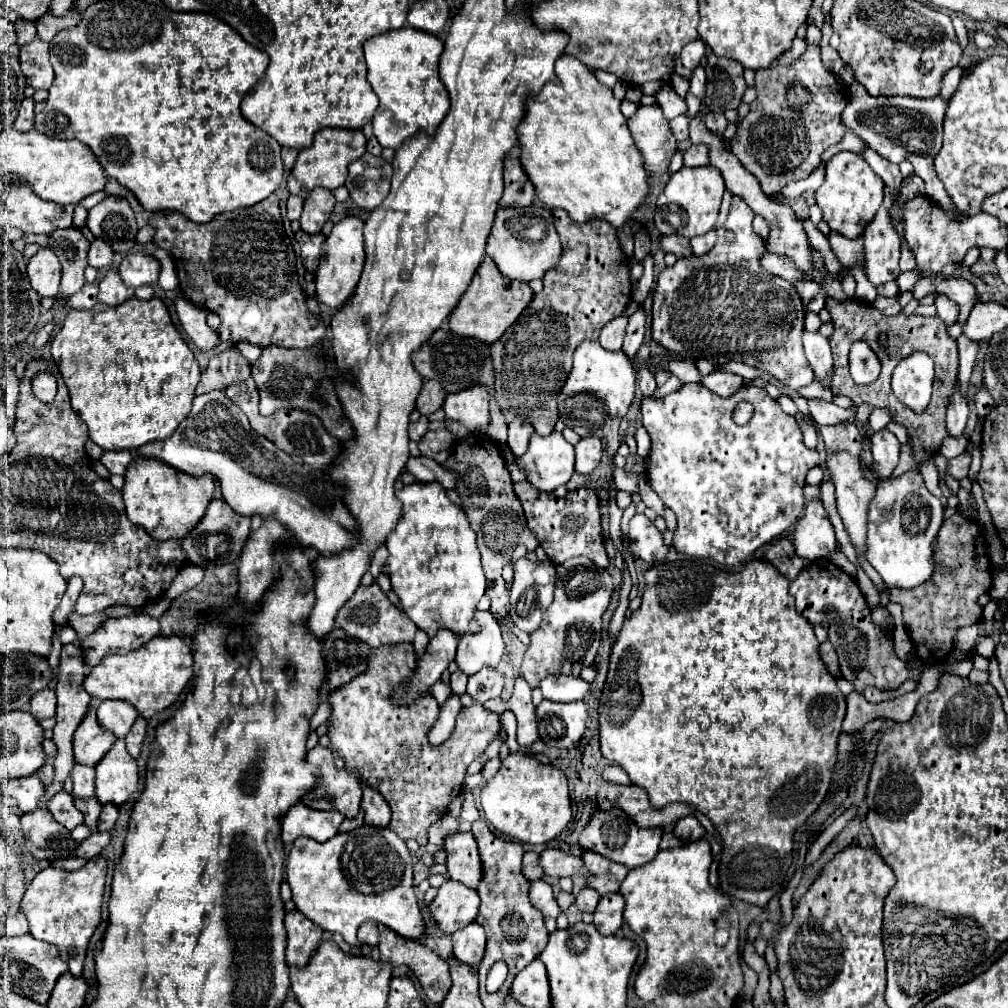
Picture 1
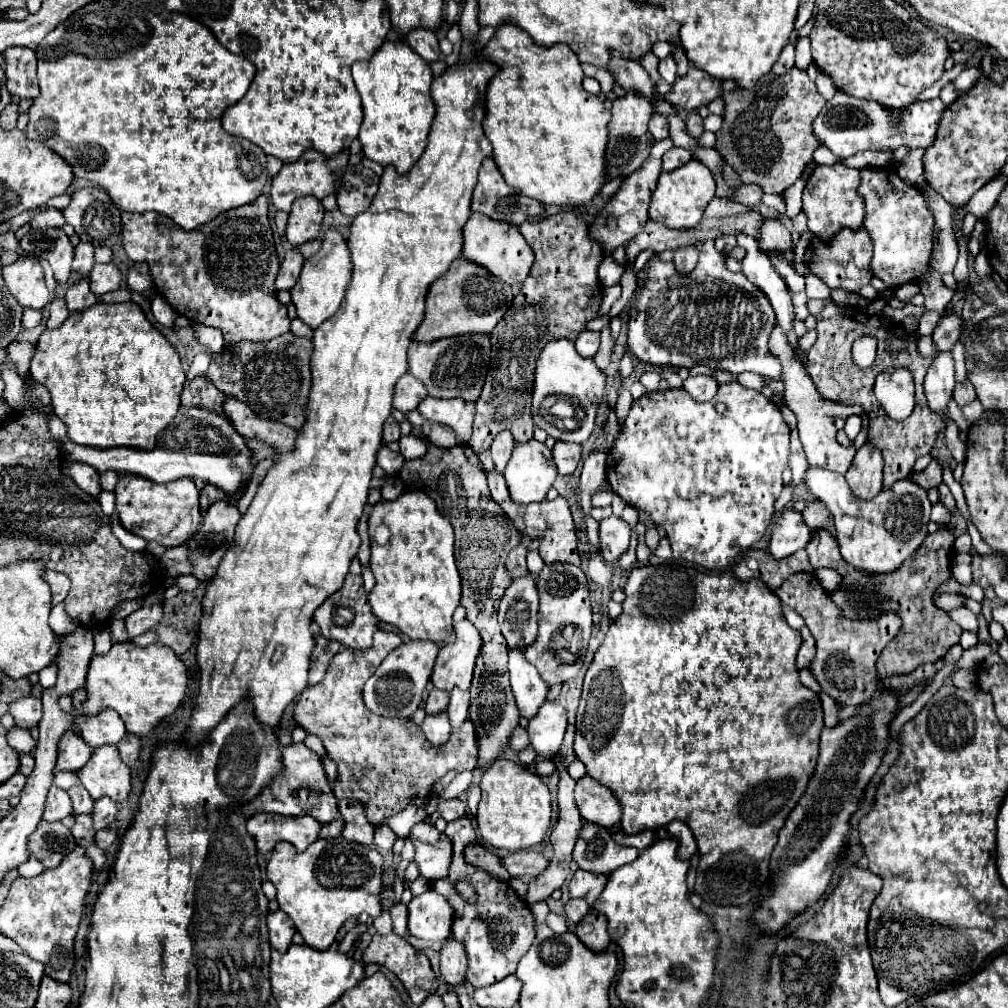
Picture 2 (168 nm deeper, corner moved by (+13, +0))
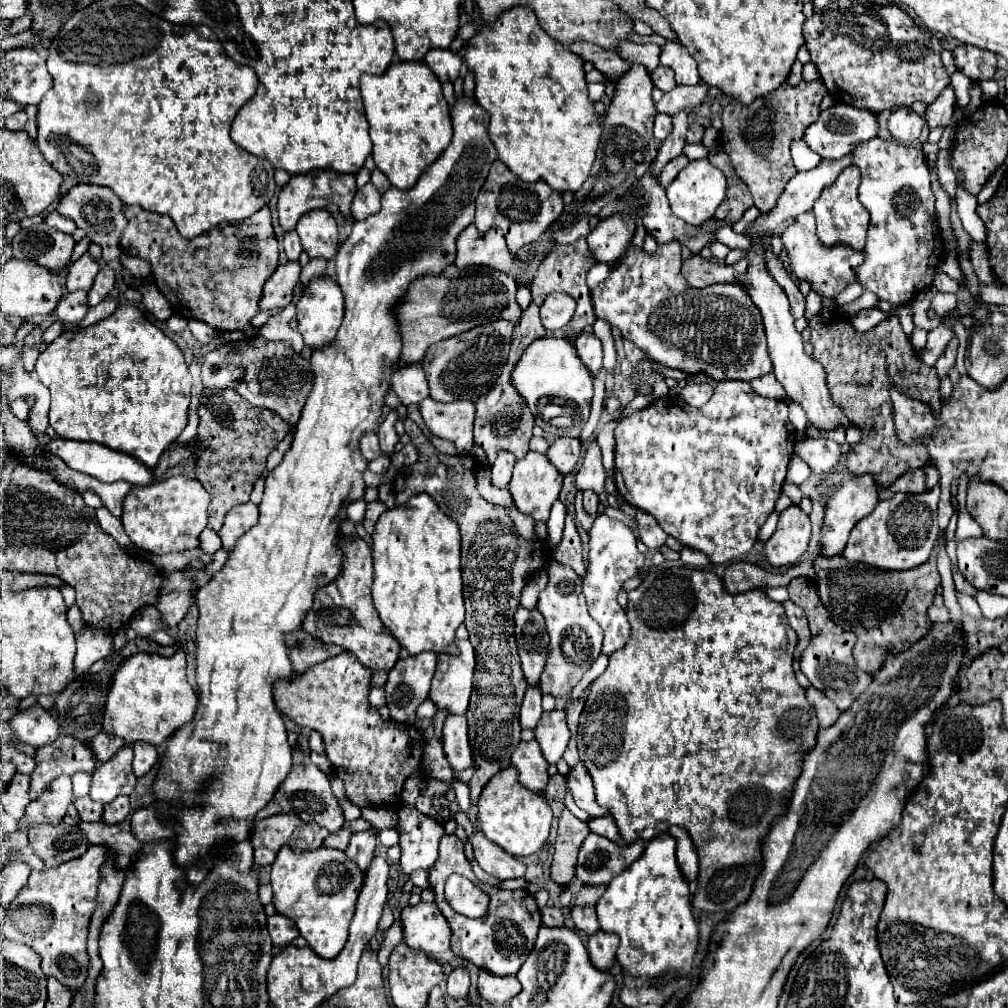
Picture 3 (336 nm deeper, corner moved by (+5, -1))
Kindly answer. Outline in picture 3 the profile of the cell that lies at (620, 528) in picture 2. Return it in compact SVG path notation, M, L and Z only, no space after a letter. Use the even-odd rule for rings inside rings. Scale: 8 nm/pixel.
M597 515L591 531L589 531L589 559L587 559L587 573L583 577L583 595L587 599L589 615L601 625L605 639L603 639L603 655L611 655L613 651L625 647L631 635L631 627L627 623L623 607L617 603L617 593L629 577L635 577L645 563L645 555L637 551L633 531L617 519L607 515Z

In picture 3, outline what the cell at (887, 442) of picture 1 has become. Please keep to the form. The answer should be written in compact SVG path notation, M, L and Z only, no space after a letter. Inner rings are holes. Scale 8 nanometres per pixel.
M859 475L847 483L843 483L825 503L825 517L823 517L823 525L821 525L821 537L819 537L821 555L825 555L825 557L841 555L845 549L847 537L849 537L851 529L855 527L855 523L859 519L863 519L865 515L869 515L877 503L879 503L877 483L875 483L875 479L871 479L871 475Z

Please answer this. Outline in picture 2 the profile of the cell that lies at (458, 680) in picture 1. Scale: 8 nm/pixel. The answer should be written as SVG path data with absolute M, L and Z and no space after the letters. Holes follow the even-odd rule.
M435 688L435 690L429 692L429 696L425 700L425 710L427 710L427 714L435 714L435 712L445 710L447 704L449 704L449 694L445 694L443 690Z

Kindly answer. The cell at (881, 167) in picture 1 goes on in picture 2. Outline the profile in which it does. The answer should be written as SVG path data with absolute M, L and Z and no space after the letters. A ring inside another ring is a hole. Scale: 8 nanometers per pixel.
M827 146L817 148L817 164L837 164L841 162L839 156L835 156Z

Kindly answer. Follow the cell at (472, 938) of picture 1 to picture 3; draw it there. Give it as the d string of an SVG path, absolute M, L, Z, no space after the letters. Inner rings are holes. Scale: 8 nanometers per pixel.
M453 969L447 977L447 995L455 1001L463 1001L469 995L469 971L467 969Z

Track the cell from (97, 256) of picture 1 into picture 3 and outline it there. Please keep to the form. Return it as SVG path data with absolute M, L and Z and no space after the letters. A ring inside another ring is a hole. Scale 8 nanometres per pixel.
M89 253L81 255L81 257L71 265L71 269L69 269L69 273L67 273L67 283L65 283L67 291L77 291L77 289L87 291L87 289L91 287L93 279L95 279L97 271L99 271L99 265L95 263L95 259L93 259Z

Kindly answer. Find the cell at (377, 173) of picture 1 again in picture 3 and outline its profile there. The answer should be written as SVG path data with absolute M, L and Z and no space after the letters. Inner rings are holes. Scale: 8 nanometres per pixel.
M367 183L363 189L357 191L353 205L351 205L351 213L355 217L355 221L363 221L375 213L379 213L379 201L381 201L381 193L373 187L373 183Z

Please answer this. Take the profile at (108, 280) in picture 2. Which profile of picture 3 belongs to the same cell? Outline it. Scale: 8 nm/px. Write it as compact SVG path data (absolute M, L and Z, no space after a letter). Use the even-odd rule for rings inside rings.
M103 265L103 267L99 269L97 277L95 277L93 287L89 289L89 295L87 295L87 303L89 303L89 307L93 307L93 305L97 305L99 301L103 301L105 295L113 289L113 285L115 285L115 273L113 273L111 267Z

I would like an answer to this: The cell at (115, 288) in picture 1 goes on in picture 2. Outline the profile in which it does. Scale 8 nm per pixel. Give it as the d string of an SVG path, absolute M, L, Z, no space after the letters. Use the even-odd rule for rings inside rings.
M83 278L81 282L77 282L75 286L71 286L71 288L67 290L65 300L67 300L67 308L69 308L71 312L77 312L77 310L81 310L81 308L89 308L89 306L97 304L97 302L99 302L99 296L97 296L95 292L91 292L91 282L89 282L89 278Z

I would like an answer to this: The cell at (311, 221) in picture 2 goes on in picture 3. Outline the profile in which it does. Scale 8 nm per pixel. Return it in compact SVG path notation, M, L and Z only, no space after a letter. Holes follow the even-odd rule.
M325 209L309 211L307 215L303 215L303 219L299 219L295 231L301 239L303 251L311 259L313 257L323 257L323 259L335 257L337 245L339 245L339 233L337 233L337 223L329 211Z

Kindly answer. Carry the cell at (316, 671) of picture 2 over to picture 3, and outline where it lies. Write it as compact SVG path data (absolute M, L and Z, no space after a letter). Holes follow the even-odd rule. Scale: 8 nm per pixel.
M301 629L289 633L287 641L289 641L289 659L291 659L291 667L295 673L303 673L307 667L313 667L315 663L321 663L329 657L335 657L343 651L337 645L317 643L315 637L307 635Z

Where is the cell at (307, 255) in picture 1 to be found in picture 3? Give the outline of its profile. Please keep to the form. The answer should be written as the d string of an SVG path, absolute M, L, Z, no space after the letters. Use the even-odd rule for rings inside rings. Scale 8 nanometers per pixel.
M297 261L279 265L277 271L263 285L263 293L259 299L259 311L287 307L293 299L293 291L297 287L297 283L299 283L299 273L301 273L301 265Z

